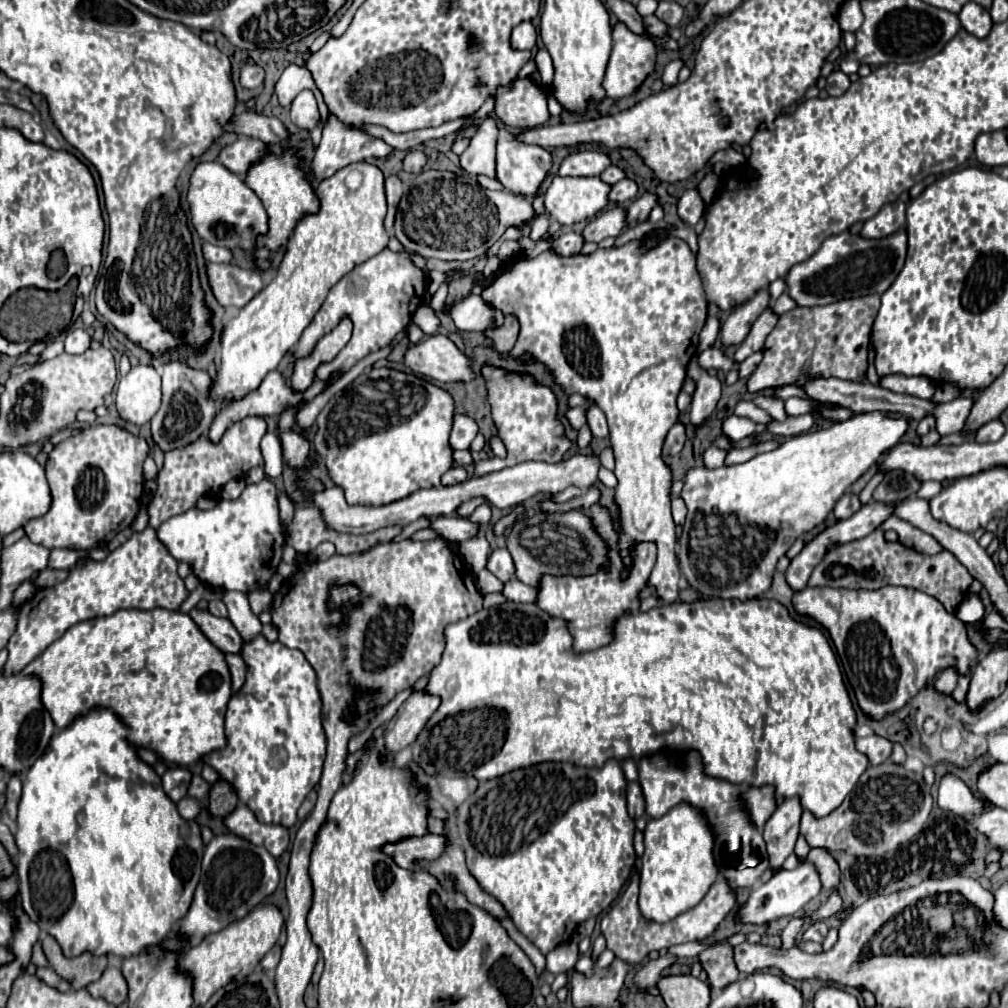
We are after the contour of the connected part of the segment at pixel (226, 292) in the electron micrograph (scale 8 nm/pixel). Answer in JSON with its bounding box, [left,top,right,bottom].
[207,263,261,307]

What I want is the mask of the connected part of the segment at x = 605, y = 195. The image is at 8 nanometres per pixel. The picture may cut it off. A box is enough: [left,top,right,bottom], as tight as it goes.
[545,177,611,225]

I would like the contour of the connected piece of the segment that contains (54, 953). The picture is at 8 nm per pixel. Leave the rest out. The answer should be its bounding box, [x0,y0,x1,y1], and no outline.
[43,935,107,989]

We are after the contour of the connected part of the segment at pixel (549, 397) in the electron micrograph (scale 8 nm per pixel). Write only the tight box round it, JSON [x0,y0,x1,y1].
[475,365,571,477]

